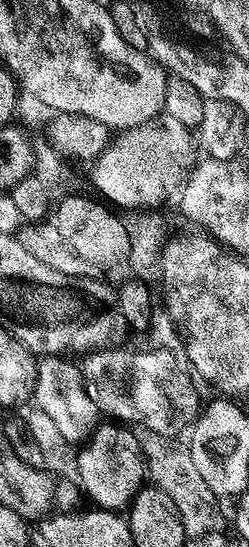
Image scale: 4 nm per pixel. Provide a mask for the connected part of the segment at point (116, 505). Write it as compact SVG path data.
M100 422L92 431L92 435L83 441L79 451L74 456L74 476L83 495L87 499L89 496L96 503L93 505L97 509L123 513L146 480L144 456L140 452L139 435L131 427L121 426L116 422Z

